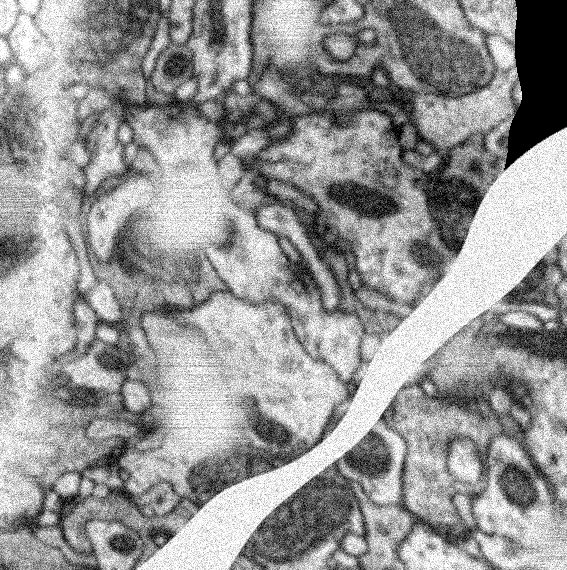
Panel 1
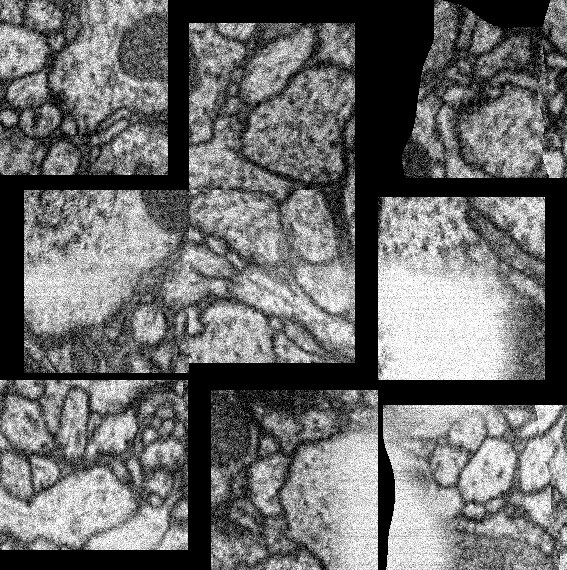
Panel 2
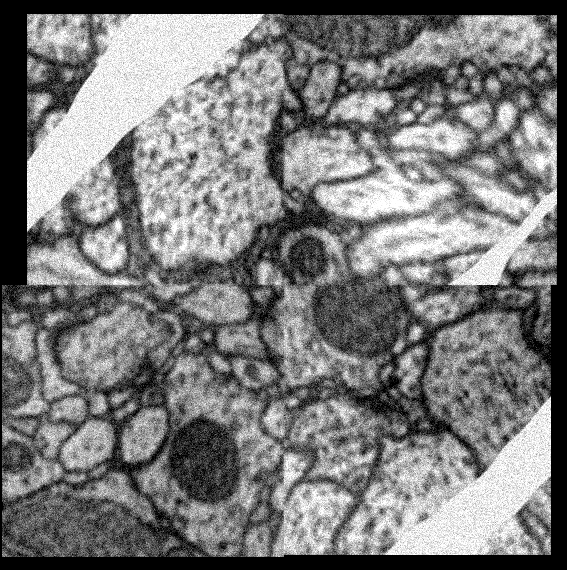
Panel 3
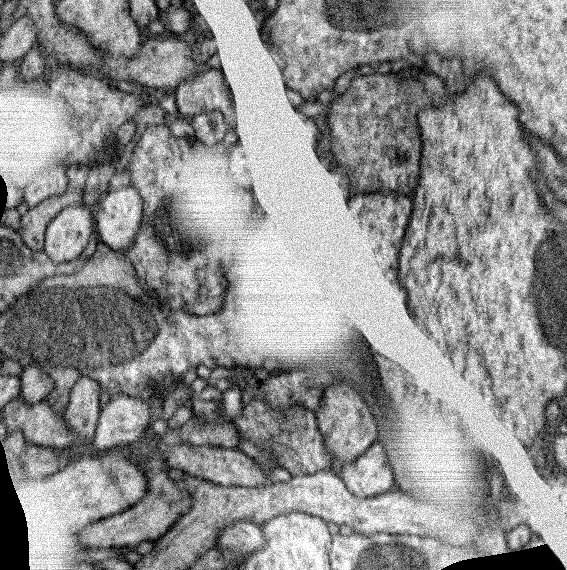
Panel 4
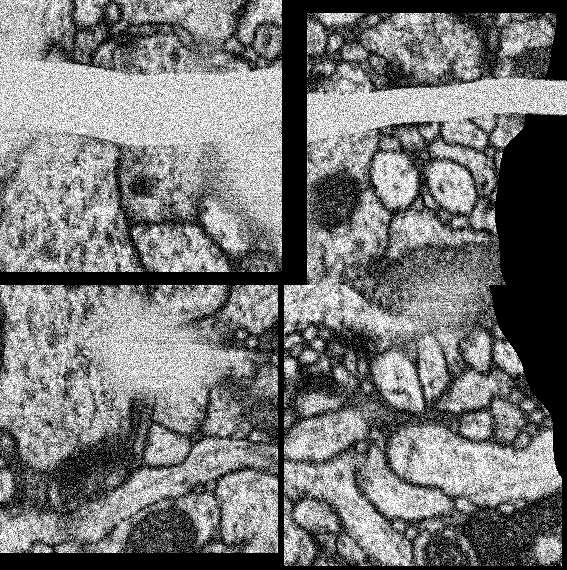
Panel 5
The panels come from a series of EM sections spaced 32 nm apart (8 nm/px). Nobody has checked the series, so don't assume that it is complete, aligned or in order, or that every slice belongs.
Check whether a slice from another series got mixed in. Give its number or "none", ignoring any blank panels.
1

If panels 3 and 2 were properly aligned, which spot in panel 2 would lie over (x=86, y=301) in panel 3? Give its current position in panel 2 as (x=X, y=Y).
(x=487, y=82)

